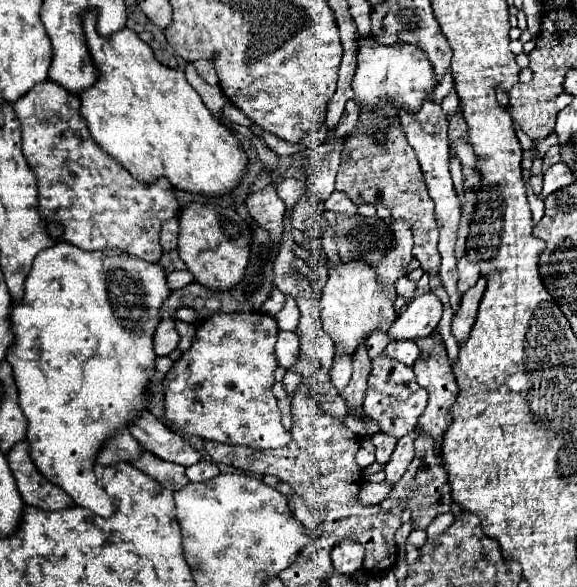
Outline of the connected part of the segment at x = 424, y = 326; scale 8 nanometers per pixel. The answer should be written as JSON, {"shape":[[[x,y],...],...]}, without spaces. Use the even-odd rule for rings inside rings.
{"shape":[[[434,293],[414,297],[386,333],[394,339],[418,341],[432,333],[440,317],[442,317],[442,303]]]}

